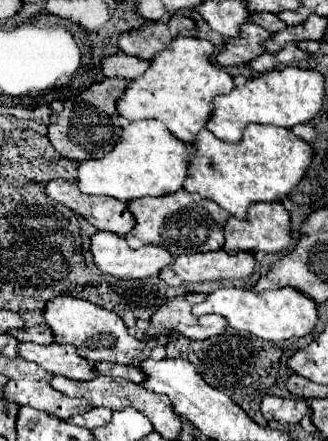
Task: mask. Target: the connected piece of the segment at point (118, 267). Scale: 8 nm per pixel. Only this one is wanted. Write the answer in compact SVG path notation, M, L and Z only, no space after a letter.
M98 231L94 237L92 237L92 245L90 245L90 251L94 255L94 263L100 271L108 273L108 275L114 275L118 277L118 283L116 285L124 285L124 280L138 280L148 279L148 277L154 277L162 271L162 267L170 265L174 261L174 257L164 249L164 247L156 247L156 245L144 245L140 249L132 249L128 247L126 239L120 237L120 235L112 235L110 231Z

